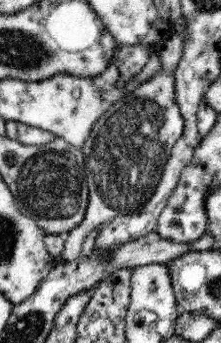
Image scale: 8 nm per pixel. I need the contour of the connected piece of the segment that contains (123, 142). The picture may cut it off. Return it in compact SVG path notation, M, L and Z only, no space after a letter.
M170 30L169 38L157 50L163 70L112 104L92 127L81 148L85 155L85 178L89 190L87 209L83 219L64 234L59 263L67 265L75 261L81 255L85 238L92 231L97 231L101 224L110 222L115 216L139 211L153 195L173 146L183 133L183 118L175 104L173 86L173 69L181 61L183 51L185 45L180 35Z

